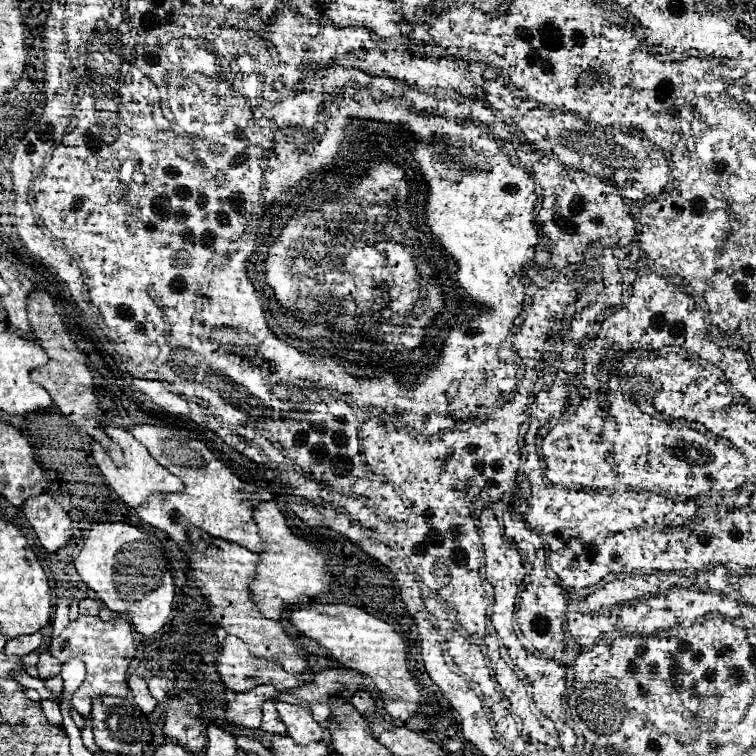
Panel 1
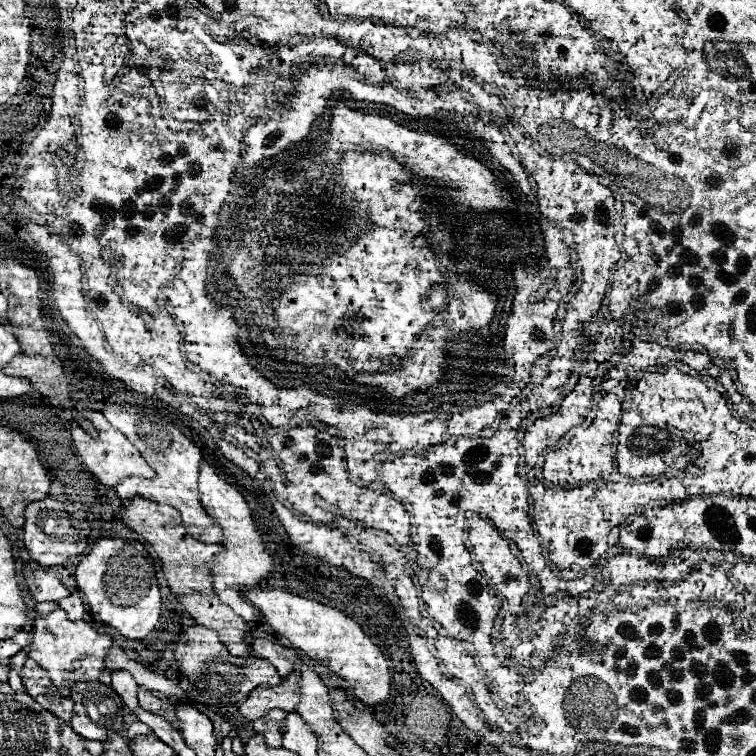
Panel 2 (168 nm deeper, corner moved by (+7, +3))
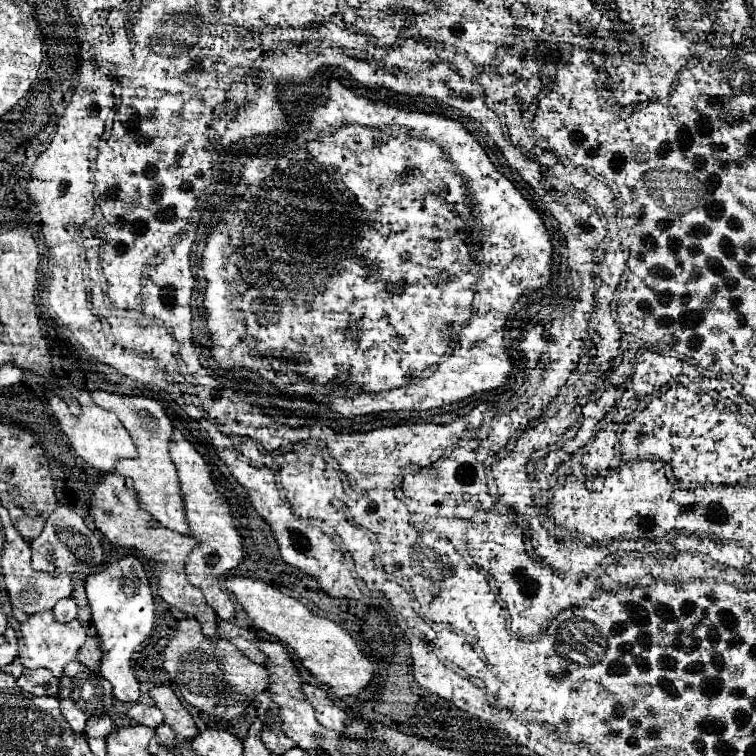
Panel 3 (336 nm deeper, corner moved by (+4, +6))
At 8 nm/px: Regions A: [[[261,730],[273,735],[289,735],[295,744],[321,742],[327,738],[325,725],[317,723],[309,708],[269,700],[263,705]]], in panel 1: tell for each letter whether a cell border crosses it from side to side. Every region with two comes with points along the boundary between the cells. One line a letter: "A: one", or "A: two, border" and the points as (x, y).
A: two, border (274, 701), (274, 708), (285, 726), (286, 734)

